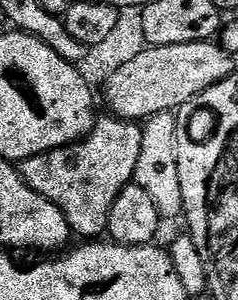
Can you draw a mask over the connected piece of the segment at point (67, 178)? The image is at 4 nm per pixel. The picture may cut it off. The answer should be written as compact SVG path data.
M113 114L99 115L94 128L85 138L63 148L54 148L39 156L21 161L20 171L28 186L64 214L70 231L78 238L102 238L110 226L112 206L120 194L132 183L136 162L140 162L142 124L120 120Z

